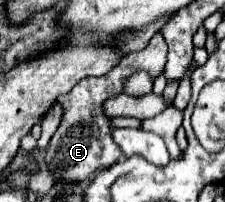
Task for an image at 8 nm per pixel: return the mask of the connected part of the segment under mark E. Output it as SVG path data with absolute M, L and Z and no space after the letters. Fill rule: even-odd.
M156 33L150 39L146 49L124 57L112 71L108 71L102 77L82 79L68 95L62 95L58 99L64 109L64 117L62 117L58 131L52 135L50 145L46 147L46 155L44 155L46 167L56 183L60 183L60 181L82 183L98 169L110 167L112 163L116 163L120 159L122 151L120 151L120 147L116 147L116 143L112 139L112 123L110 123L112 117L108 117L104 113L102 105L104 105L104 101L120 95L124 91L124 79L136 71L148 71L148 75L152 75L152 79L156 79L164 71L166 53L168 53L166 41L160 33Z

